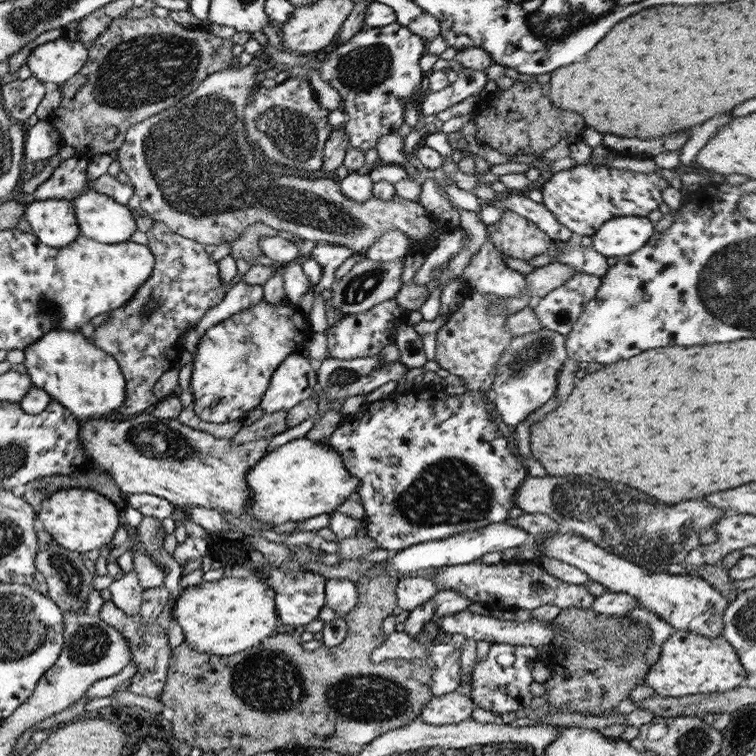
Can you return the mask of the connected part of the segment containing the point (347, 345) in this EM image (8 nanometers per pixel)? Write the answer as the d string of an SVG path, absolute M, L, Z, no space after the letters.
M395 298L379 302L361 313L345 315L336 326L325 332L328 339L328 354L337 359L352 360L378 355L390 343L395 343L398 327L406 322L408 312Z

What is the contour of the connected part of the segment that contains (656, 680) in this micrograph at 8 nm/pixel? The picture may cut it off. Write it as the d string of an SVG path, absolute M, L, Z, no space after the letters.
M676 630L663 644L660 658L650 666L643 682L652 687L656 695L681 697L698 693L725 693L746 683L746 669L724 636L705 638L690 630Z

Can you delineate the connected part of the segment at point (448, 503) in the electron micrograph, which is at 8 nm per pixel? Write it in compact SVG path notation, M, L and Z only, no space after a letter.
M470 391L460 394L460 396L449 395L446 398L438 398L438 396L436 398L434 396L428 398L426 396L422 400L420 400L420 394L397 393L393 399L387 398L377 402L366 403L359 412L346 416L339 428L331 435L329 444L342 457L346 469L352 473L352 476L358 477L356 493L360 495L362 505L364 505L366 511L364 516L366 525L368 525L366 536L378 541L380 548L395 552L410 548L410 546L418 543L445 539L464 531L476 530L487 524L508 519L510 511L517 506L515 497L517 496L518 486L524 482L524 478L528 474L521 461L510 453L507 439L492 421L494 420L486 411L483 392Z

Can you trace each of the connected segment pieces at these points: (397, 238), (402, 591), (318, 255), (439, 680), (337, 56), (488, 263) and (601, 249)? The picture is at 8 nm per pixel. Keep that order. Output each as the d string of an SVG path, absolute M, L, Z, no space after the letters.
M390 229L382 233L378 241L363 253L363 258L386 262L406 256L408 250L410 239L406 233L400 229Z
M402 576L396 586L397 604L404 612L414 610L416 606L433 598L436 593L437 588L430 577Z
M320 243L312 249L310 258L314 258L322 267L322 276L318 288L333 288L336 282L336 269L352 257L352 249L336 244Z
M456 648L453 654L446 656L442 663L435 668L430 684L432 696L448 694L461 685L460 656L462 656L462 650Z
M397 21L389 26L363 30L352 36L345 43L340 43L334 50L328 52L321 62L320 76L330 88L334 88L342 96L342 105L346 114L346 121L342 124L348 136L349 146L366 152L376 148L378 138L396 133L404 124L404 108L414 104L417 110L422 100L422 80L426 73L420 67L420 58L424 56L426 40L413 34L406 26L401 26Z
M487 230L482 247L470 256L470 262L462 270L461 282L466 289L474 288L478 294L511 297L524 293L528 278L501 260Z
M616 217L607 220L592 235L592 247L606 258L632 254L642 248L654 234L648 217Z

